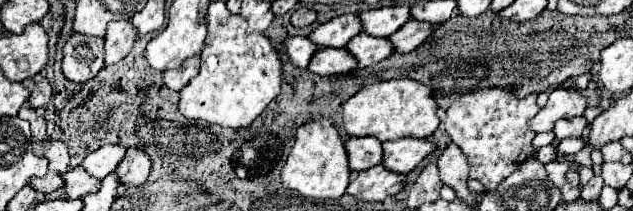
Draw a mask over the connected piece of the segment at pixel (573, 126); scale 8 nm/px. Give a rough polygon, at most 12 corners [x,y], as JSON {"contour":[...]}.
{"contour":[[568,118],[558,120],[556,140],[580,138],[588,120]]}

